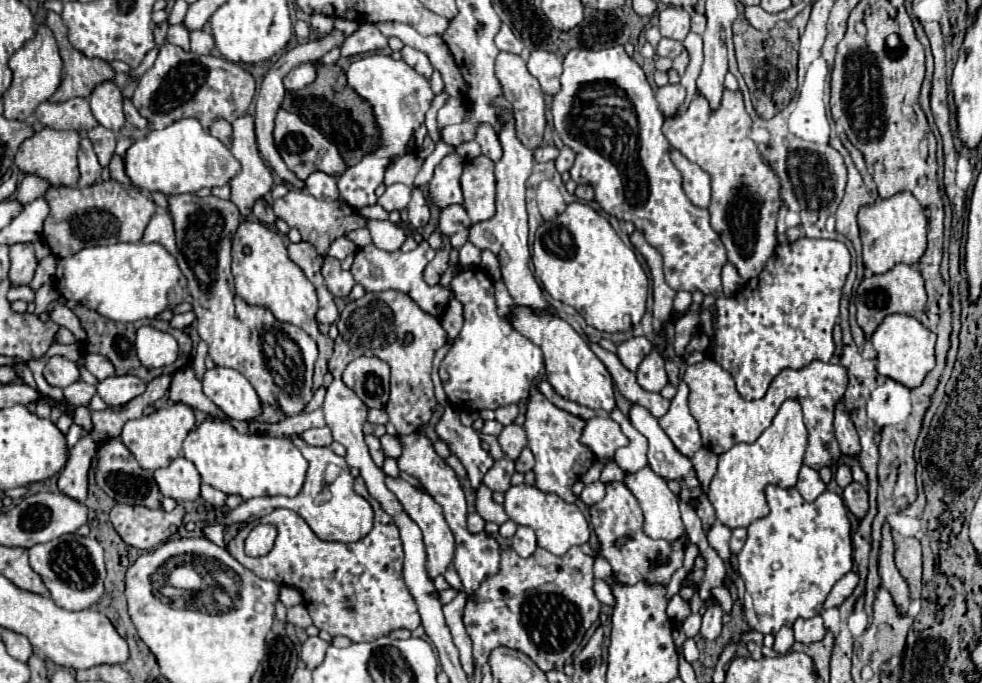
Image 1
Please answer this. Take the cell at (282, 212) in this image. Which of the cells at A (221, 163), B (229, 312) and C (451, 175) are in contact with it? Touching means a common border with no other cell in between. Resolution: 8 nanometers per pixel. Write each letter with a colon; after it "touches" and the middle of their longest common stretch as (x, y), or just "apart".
A: apart
B: apart
C: apart

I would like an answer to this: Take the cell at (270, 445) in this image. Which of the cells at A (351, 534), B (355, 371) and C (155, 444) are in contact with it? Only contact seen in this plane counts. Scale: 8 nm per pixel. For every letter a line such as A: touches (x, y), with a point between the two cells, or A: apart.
A: touches (303, 482)
B: apart
C: touches (185, 438)

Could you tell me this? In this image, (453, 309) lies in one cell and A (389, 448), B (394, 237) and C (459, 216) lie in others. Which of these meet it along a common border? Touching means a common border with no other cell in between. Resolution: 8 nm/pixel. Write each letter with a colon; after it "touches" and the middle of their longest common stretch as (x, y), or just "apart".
A: apart
B: apart
C: apart

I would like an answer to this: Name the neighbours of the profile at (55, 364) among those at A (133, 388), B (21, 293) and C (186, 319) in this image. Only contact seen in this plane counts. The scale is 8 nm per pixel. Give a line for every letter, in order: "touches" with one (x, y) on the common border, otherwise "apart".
A: touches (79, 371)
B: apart
C: apart

